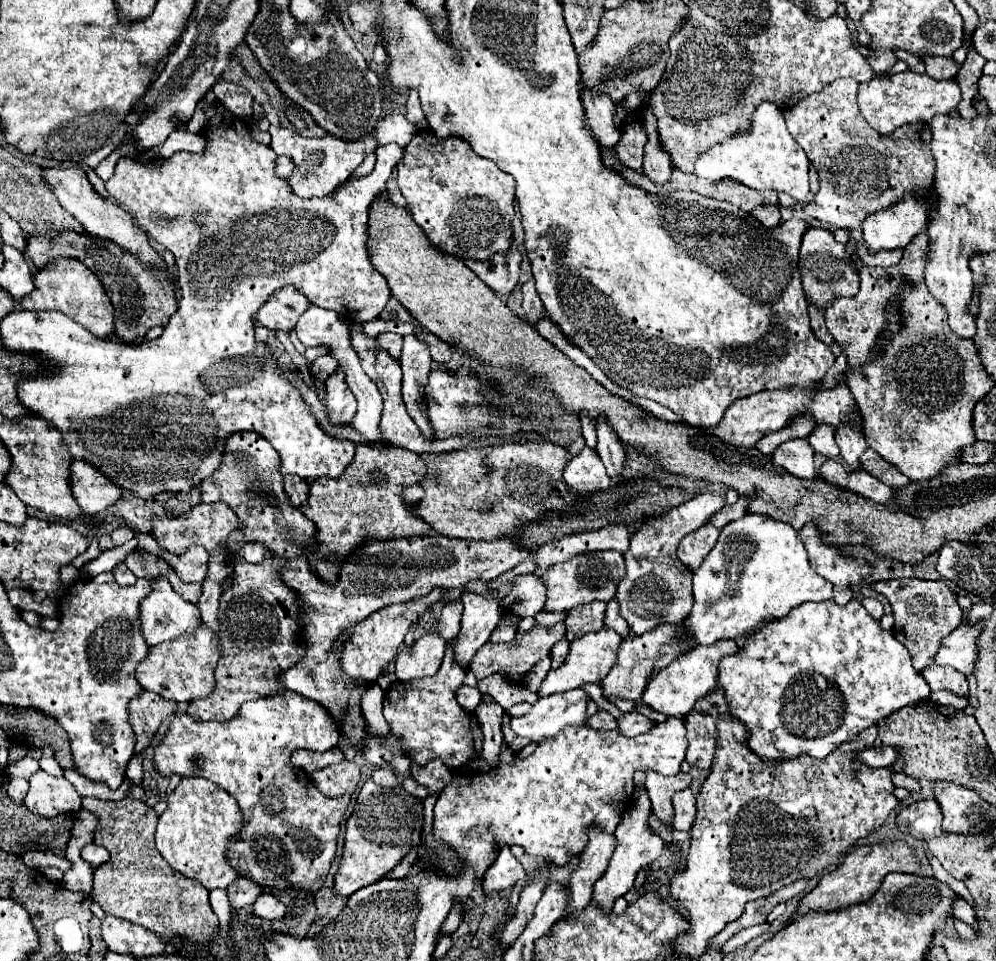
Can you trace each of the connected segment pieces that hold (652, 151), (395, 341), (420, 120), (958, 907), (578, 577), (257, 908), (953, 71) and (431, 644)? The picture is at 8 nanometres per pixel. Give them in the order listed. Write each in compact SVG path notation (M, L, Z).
M643 108L641 118L643 118L643 128L647 130L647 146L645 146L645 156L643 156L643 172L653 182L665 184L665 182L669 182L669 176L671 176L671 158L661 148L661 140L659 140L659 132L657 132L657 118L653 116L651 108Z
M393 332L379 334L379 336L377 336L377 340L379 340L379 348L387 350L389 354L391 354L391 352L399 352L401 342L403 342L403 338L401 338L399 334L393 334Z
M415 90L409 92L409 98L407 98L407 120L413 122L413 124L419 124L421 128L427 126L427 120L423 116L423 110L421 110L421 104L419 104L419 96Z
M958 896L955 904L953 904L953 915L955 918L969 924L975 930L979 929L979 923L975 917L974 909L962 896Z
M615 550L605 552L587 552L579 554L569 562L561 562L557 566L551 566L541 574L541 578L547 584L547 604L545 610L551 612L569 612L575 606L583 606L595 600L613 600L619 580L625 574L625 560L623 554Z
M263 892L253 904L253 914L265 920L279 920L285 918L285 906L273 894Z
M923 58L923 62L927 66L927 74L937 80L955 78L961 68L953 58Z
M433 630L419 638L409 652L403 652L395 660L395 676L399 682L425 678L437 672L445 654L445 642Z

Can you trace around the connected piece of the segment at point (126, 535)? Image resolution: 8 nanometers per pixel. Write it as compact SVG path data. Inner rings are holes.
M123 526L123 528L115 528L109 536L115 542L115 546L121 546L121 544L125 544L125 542L129 542L133 538L133 530L127 528L127 526Z

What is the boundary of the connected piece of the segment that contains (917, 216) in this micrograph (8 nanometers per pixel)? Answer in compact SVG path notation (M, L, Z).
M933 190L925 194L925 200L907 196L891 210L881 210L865 218L865 244L871 254L881 250L905 248L927 224L927 204Z

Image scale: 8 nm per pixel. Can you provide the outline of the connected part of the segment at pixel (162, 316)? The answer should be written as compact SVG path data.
M65 230L61 234L61 238L55 238L55 242L51 242L51 238L27 236L25 254L33 260L35 268L43 268L45 264L49 264L55 258L77 258L77 260L85 262L89 266L89 270L93 270L101 278L101 282L115 306L115 334L123 340L131 340L131 342L143 340L149 328L165 326L169 322L171 314L177 310L177 294L175 294L173 280L159 278L159 274L155 274L155 270L147 270L147 266L139 266L139 262L135 262L133 254L127 254L127 250L119 250L119 246L115 246L115 242L107 242L105 238L95 238L91 234L75 234L75 230Z

